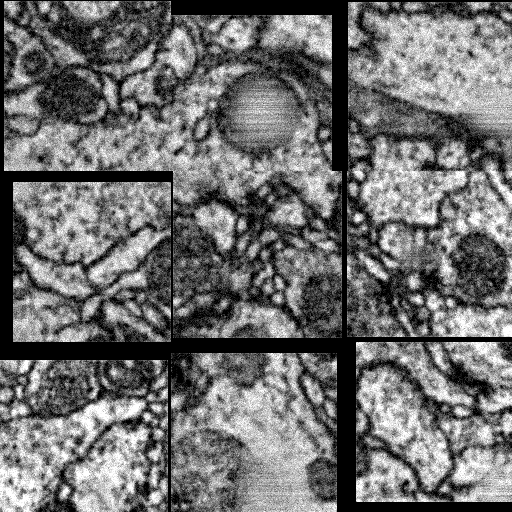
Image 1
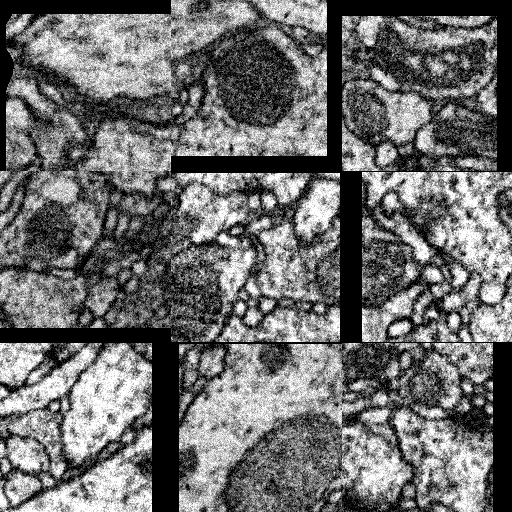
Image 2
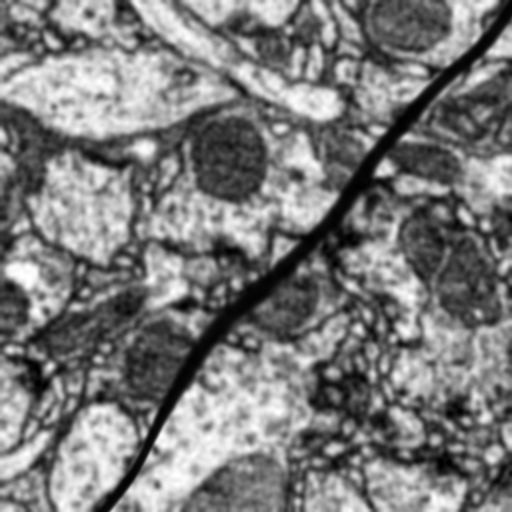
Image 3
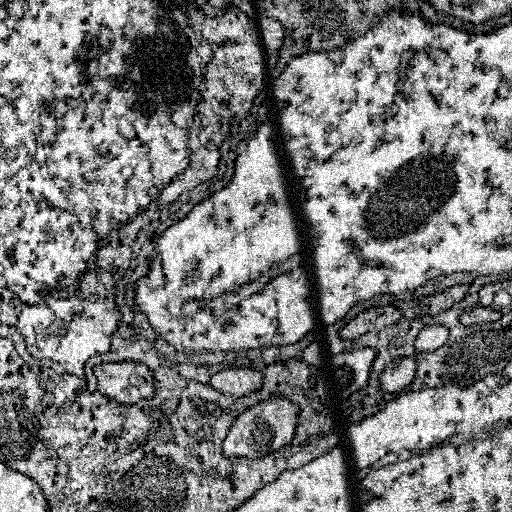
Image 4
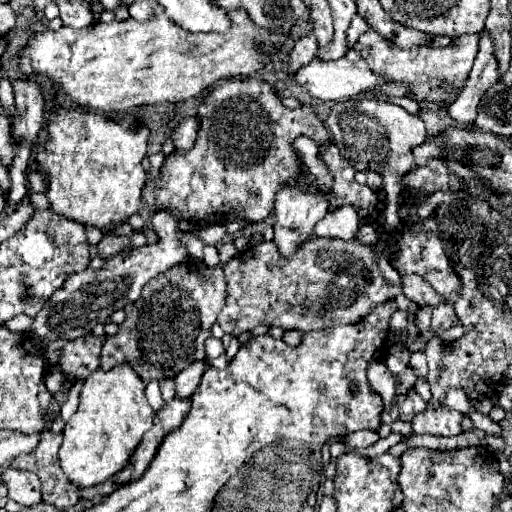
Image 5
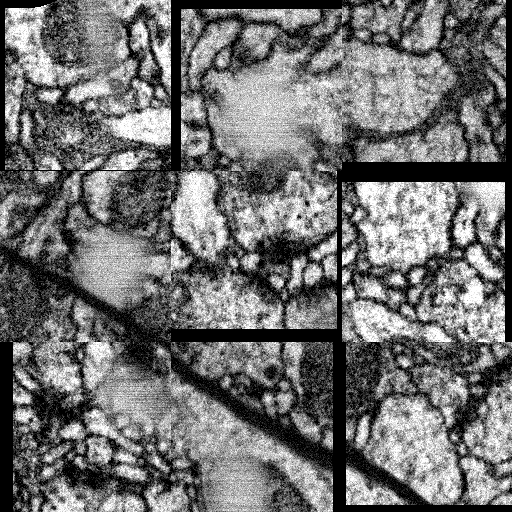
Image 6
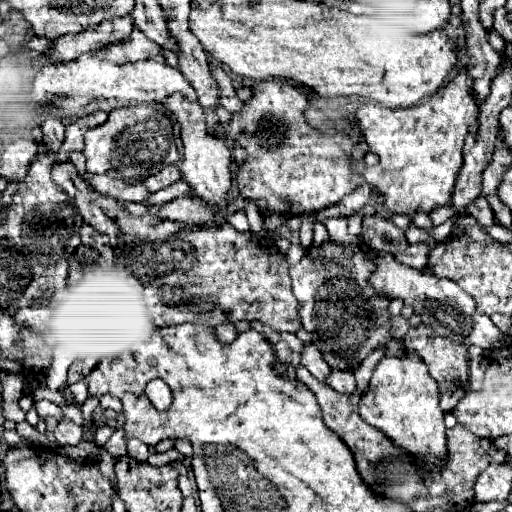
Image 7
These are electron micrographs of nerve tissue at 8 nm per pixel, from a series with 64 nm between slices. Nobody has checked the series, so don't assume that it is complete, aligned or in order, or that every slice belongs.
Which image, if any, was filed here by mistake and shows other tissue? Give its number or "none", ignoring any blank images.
4

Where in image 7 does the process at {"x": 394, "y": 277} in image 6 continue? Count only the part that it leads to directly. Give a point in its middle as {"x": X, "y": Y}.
{"x": 414, "y": 236}

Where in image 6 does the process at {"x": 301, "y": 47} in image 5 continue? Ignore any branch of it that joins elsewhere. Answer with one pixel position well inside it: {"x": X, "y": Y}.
{"x": 222, "y": 142}

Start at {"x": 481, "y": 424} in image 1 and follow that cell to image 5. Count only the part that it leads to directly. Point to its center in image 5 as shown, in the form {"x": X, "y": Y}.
{"x": 57, "y": 491}

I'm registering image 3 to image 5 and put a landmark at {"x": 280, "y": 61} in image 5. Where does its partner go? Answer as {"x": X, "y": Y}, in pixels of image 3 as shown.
{"x": 268, "y": 89}

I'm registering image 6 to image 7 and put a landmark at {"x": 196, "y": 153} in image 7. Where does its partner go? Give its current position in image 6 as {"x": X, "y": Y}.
{"x": 188, "y": 186}

